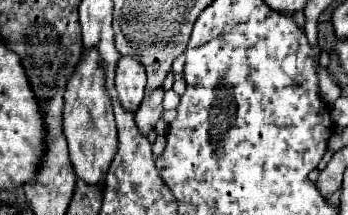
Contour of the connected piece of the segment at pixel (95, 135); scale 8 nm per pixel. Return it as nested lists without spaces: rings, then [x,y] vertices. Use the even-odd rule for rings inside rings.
[[[83,50],[67,88],[63,108],[63,132],[69,142],[69,154],[75,174],[87,184],[99,184],[109,170],[109,164],[117,150],[117,128],[113,118],[113,104],[105,90],[105,66],[97,50]]]

